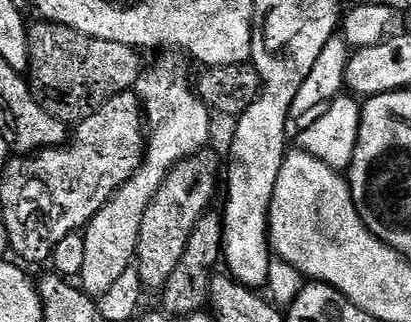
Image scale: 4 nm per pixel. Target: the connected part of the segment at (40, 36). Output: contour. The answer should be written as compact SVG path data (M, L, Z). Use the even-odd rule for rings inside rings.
M41 19L38 20L38 22L38 25L35 25L35 23L29 25L29 71L27 80L29 83L29 90L33 93L33 98L37 100L39 107L43 107L43 111L47 111L47 115L59 119L64 125L76 127L91 115L95 115L95 111L99 111L99 107L103 107L108 101L115 99L115 95L130 92L130 90L134 88L136 81L139 80L142 73L143 64L141 64L142 54L134 49L133 46L124 45L123 43L111 43L110 41L104 41L103 39L88 37L66 25L57 25L54 21Z

